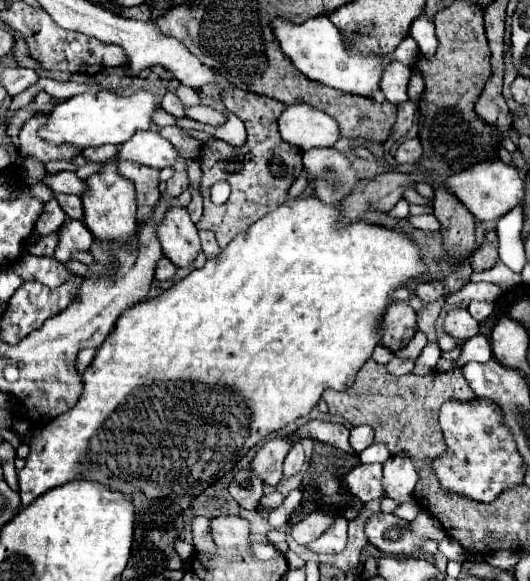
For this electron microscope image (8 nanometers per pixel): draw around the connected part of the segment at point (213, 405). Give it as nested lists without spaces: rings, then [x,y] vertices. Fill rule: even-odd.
[[[314,196],[288,198],[288,202],[284,202],[278,210],[272,210],[266,218],[260,218],[246,232],[238,234],[238,238],[234,238],[226,246],[226,250],[218,254],[216,260],[208,260],[204,268],[192,270],[186,278],[176,282],[158,298],[142,300],[136,306],[122,312],[114,330],[98,348],[92,364],[84,372],[84,378],[82,378],[84,388],[76,406],[68,410],[66,414],[54,418],[48,426],[44,426],[30,440],[28,444],[30,454],[26,458],[26,466],[18,472],[22,506],[28,506],[32,500],[42,496],[44,492],[56,486],[74,482],[78,478],[106,484],[104,482],[106,478],[116,476],[116,478],[130,482],[136,490],[140,490],[150,500],[168,498],[170,502],[178,504],[182,510],[188,510],[196,496],[200,496],[208,486],[212,486],[216,480],[228,474],[234,468],[232,464],[244,458],[246,452],[254,448],[262,438],[266,438],[270,432],[276,432],[302,416],[308,416],[310,410],[318,404],[326,388],[334,388],[334,390],[350,388],[358,370],[372,356],[372,350],[376,348],[376,342],[380,338],[380,318],[386,310],[386,304],[392,302],[390,292],[400,288],[406,280],[416,278],[418,274],[426,272],[428,266],[420,260],[418,246],[406,234],[400,234],[382,226],[372,226],[362,220],[350,226],[338,228],[336,224],[340,220],[338,218],[340,206],[342,202],[326,206],[324,202],[318,202]]]

